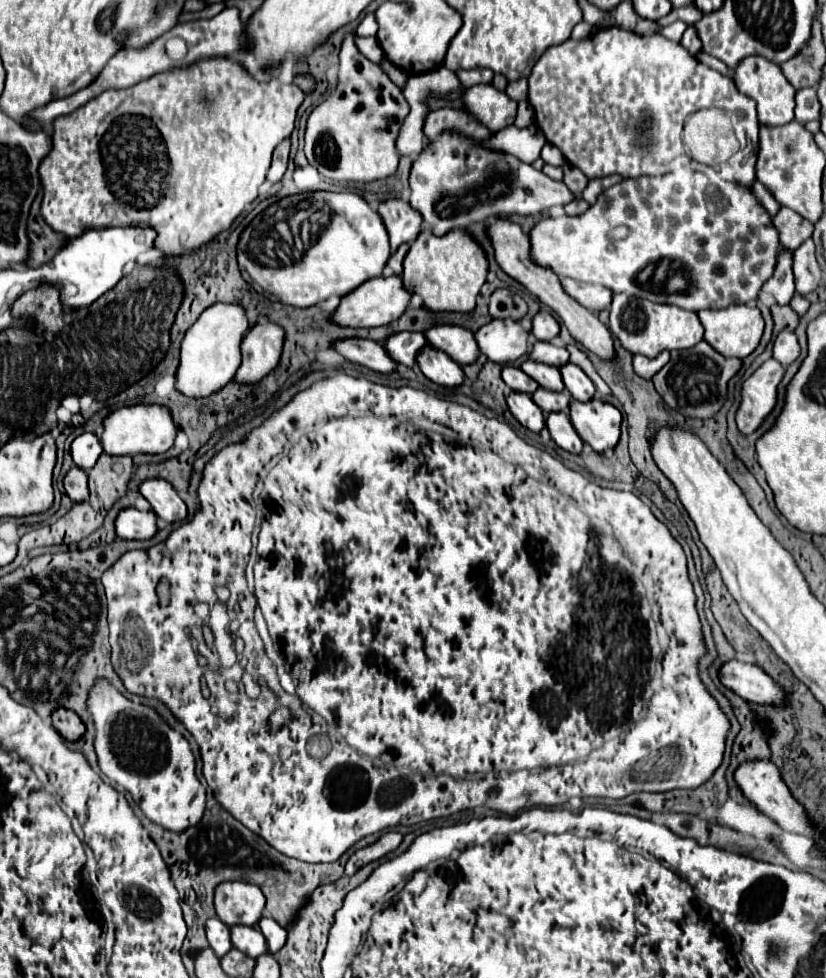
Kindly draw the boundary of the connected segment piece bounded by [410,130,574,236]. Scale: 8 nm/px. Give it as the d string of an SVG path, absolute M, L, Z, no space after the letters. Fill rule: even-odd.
M444 130L438 138L434 138L430 144L422 148L420 156L414 160L410 170L410 188L412 208L416 208L422 214L424 222L436 236L442 236L452 228L466 228L472 222L490 222L494 220L494 216L540 214L556 204L564 206L570 200L574 200L574 194L568 190L564 182L556 182L542 170L536 170L532 164L526 164L506 152L494 152L492 148L486 148L482 140L472 140L454 130Z

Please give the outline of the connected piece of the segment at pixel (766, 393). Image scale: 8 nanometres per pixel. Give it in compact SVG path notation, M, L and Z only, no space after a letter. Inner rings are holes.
M774 358L766 360L742 384L742 402L736 410L736 424L742 434L752 434L776 404L776 388L784 376L784 366Z

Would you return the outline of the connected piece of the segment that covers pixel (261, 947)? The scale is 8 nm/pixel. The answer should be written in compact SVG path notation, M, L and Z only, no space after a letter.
M234 926L230 930L230 938L232 938L232 946L238 948L240 952L246 952L246 956L258 958L262 954L268 954L266 940L262 932L254 926Z

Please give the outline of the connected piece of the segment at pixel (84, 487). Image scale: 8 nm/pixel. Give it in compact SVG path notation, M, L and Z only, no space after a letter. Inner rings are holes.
M72 466L64 476L64 488L72 502L80 502L88 496L88 472L82 472L82 468Z

